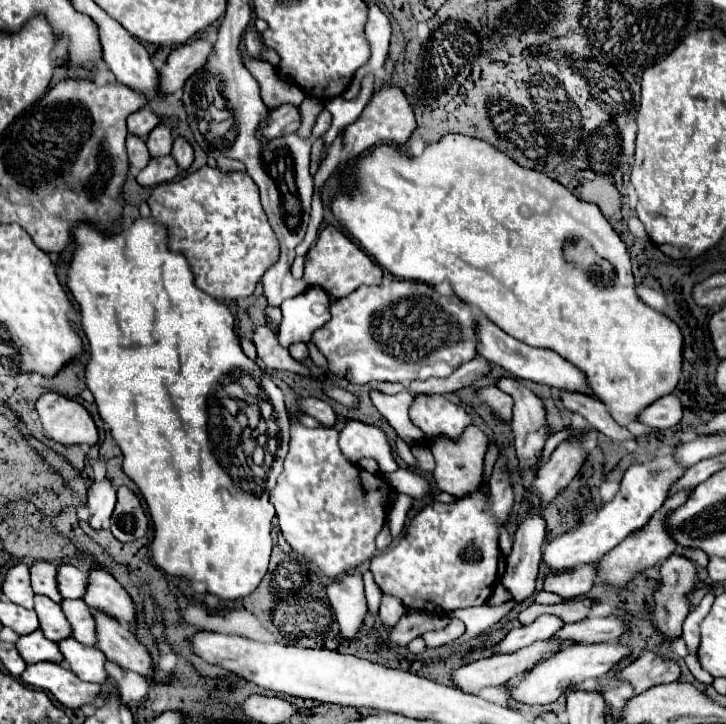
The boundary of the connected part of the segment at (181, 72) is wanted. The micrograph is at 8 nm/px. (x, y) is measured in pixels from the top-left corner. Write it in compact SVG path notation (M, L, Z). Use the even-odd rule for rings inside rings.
M196 39L174 49L166 65L160 69L160 77L164 77L164 93L178 91L186 83L186 79L190 79L208 63L212 51L214 45L206 39Z

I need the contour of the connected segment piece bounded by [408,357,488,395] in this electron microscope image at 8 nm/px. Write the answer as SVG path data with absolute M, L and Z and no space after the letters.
M476 357L464 365L460 365L450 377L446 379L426 379L426 381L412 381L408 385L408 391L412 395L446 395L446 393L454 393L462 387L468 387L474 383L474 379L478 379L480 375L488 373L488 365L484 359Z

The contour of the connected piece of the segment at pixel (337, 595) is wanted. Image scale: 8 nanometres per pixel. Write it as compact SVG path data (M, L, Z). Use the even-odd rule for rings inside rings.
M344 575L340 581L330 583L326 591L340 625L340 637L346 641L354 639L368 613L362 575Z

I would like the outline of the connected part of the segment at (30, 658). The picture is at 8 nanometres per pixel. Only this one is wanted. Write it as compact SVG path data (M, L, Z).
M40 629L18 637L16 649L20 657L24 657L26 663L38 663L38 661L52 661L60 663L64 657L60 655L60 649L54 641L48 641Z

